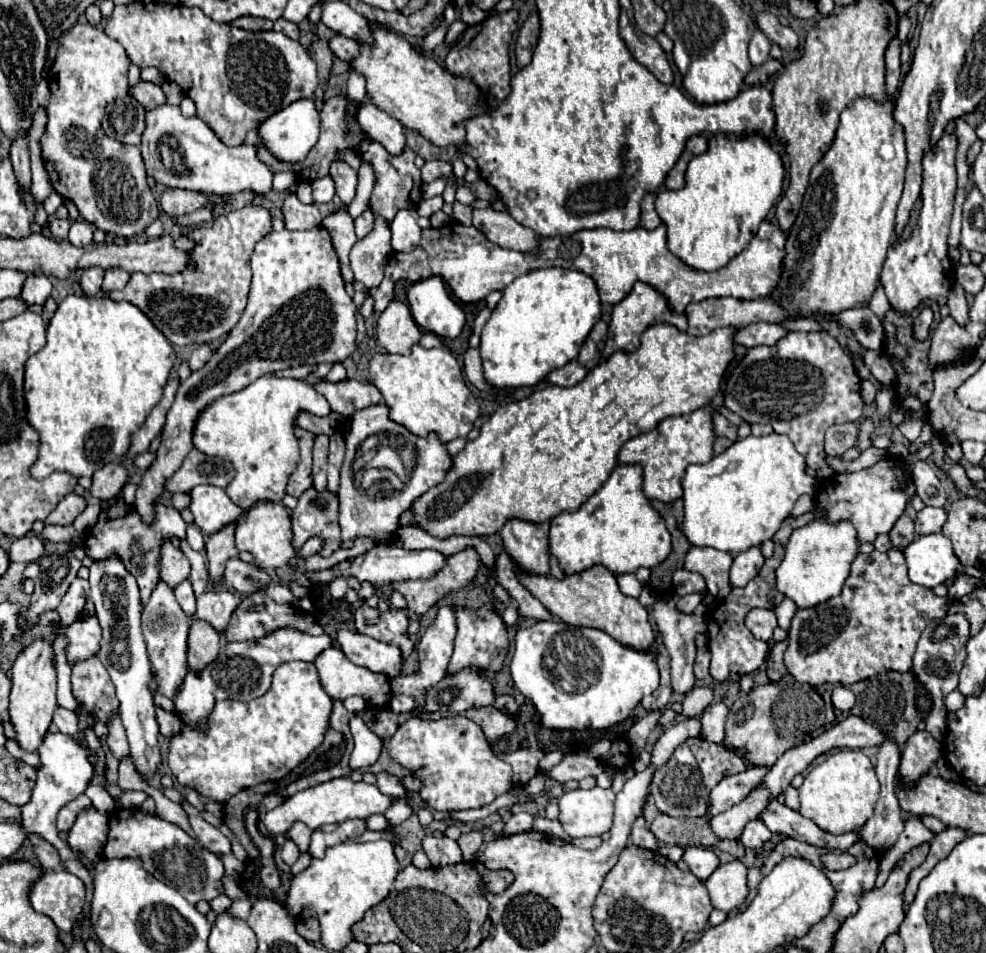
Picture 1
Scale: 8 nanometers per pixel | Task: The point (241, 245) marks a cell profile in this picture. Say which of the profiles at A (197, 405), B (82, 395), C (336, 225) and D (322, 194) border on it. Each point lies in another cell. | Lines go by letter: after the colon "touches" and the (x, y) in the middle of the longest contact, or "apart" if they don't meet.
A: touches (250, 281)
B: touches (145, 315)
C: apart
D: apart

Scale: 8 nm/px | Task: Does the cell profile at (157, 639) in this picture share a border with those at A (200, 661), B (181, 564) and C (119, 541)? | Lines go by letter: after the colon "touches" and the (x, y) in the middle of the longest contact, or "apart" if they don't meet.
A: touches (187, 643)
B: touches (166, 583)
C: touches (152, 591)

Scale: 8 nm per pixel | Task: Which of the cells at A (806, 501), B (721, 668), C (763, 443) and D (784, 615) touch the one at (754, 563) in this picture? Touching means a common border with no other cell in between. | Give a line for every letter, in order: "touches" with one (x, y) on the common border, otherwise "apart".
A: apart
B: touches (751, 578)
C: touches (746, 549)
D: apart

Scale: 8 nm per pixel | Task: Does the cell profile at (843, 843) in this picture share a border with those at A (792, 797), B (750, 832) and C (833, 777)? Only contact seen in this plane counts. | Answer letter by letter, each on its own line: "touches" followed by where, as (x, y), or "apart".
A: touches (790, 808)
B: touches (765, 825)
C: touches (823, 828)

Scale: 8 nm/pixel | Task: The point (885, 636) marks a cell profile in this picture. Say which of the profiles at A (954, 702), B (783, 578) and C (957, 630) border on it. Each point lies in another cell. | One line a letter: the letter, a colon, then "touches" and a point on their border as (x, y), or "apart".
A: apart
B: touches (838, 593)
C: touches (920, 637)

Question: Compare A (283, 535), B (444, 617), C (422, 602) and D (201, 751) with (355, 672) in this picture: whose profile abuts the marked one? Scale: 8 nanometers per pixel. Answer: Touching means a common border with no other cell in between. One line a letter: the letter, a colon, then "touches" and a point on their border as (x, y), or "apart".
A: apart
B: touches (390, 686)
C: apart
D: touches (320, 682)

